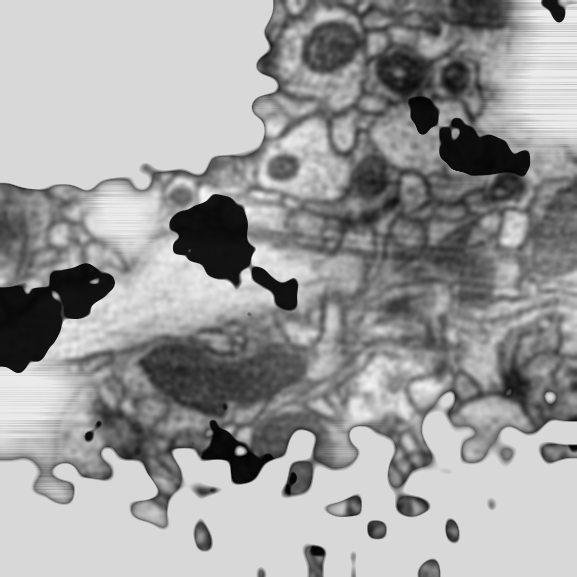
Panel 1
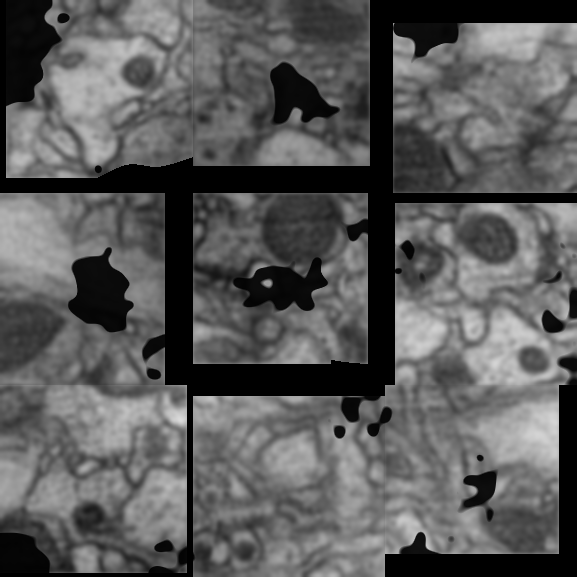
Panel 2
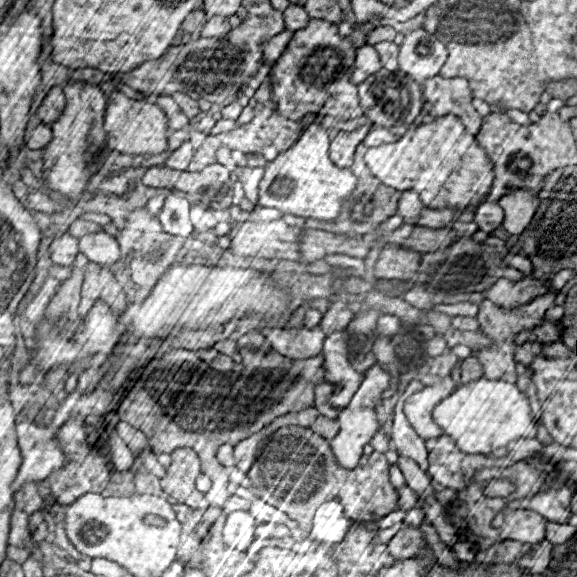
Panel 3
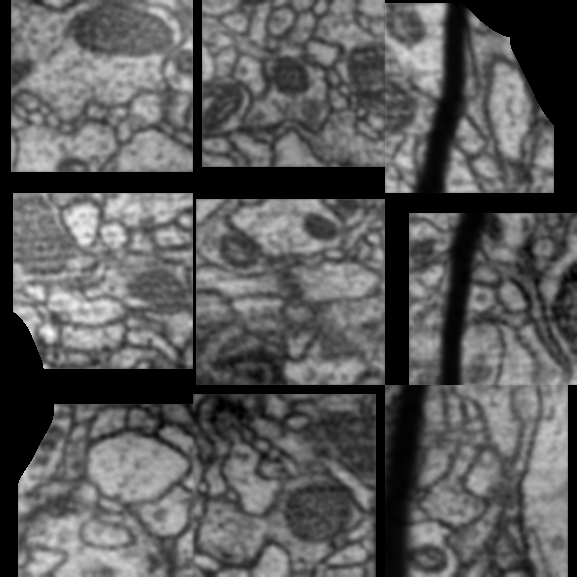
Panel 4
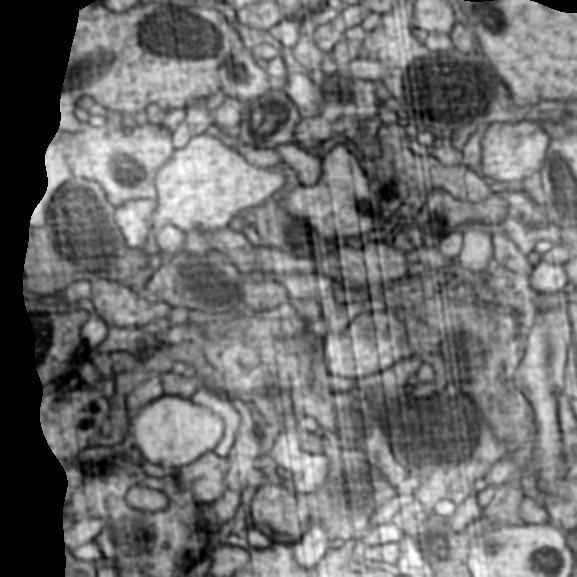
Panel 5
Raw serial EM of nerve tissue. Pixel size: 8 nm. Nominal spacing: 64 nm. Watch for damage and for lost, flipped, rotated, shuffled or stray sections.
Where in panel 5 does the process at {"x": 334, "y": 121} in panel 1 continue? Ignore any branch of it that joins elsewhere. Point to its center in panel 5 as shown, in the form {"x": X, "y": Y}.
{"x": 308, "y": 168}

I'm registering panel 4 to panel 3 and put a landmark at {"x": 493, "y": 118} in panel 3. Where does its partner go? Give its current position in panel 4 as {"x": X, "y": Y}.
{"x": 104, "y": 128}

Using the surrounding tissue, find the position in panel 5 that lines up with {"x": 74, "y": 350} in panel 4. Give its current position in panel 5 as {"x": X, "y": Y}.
{"x": 118, "y": 349}

